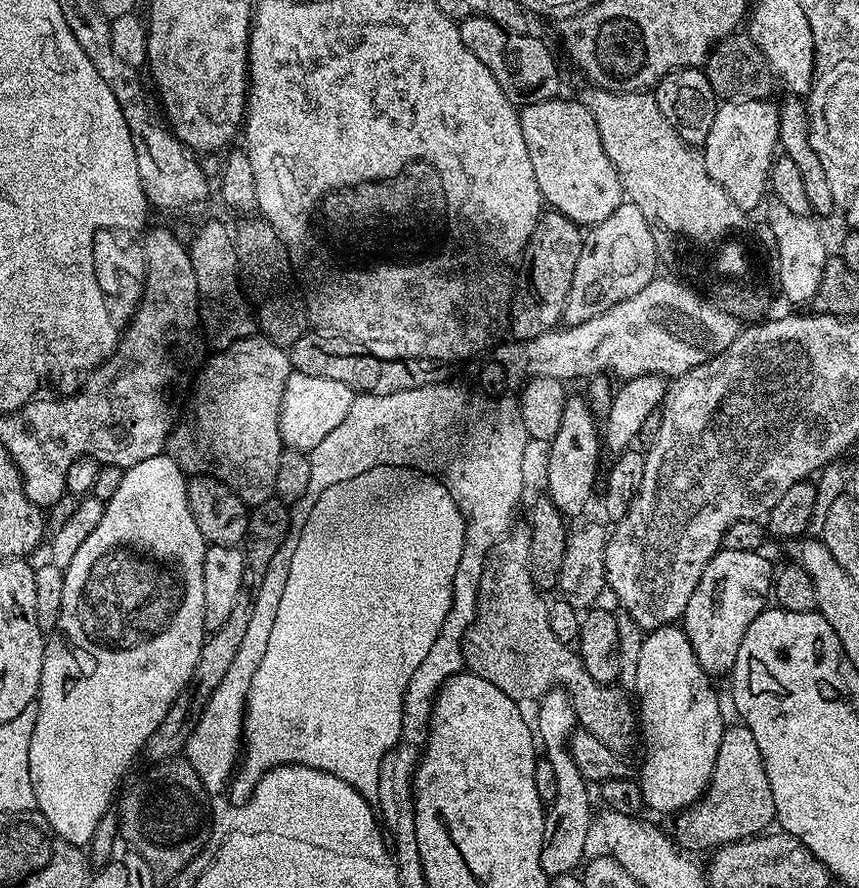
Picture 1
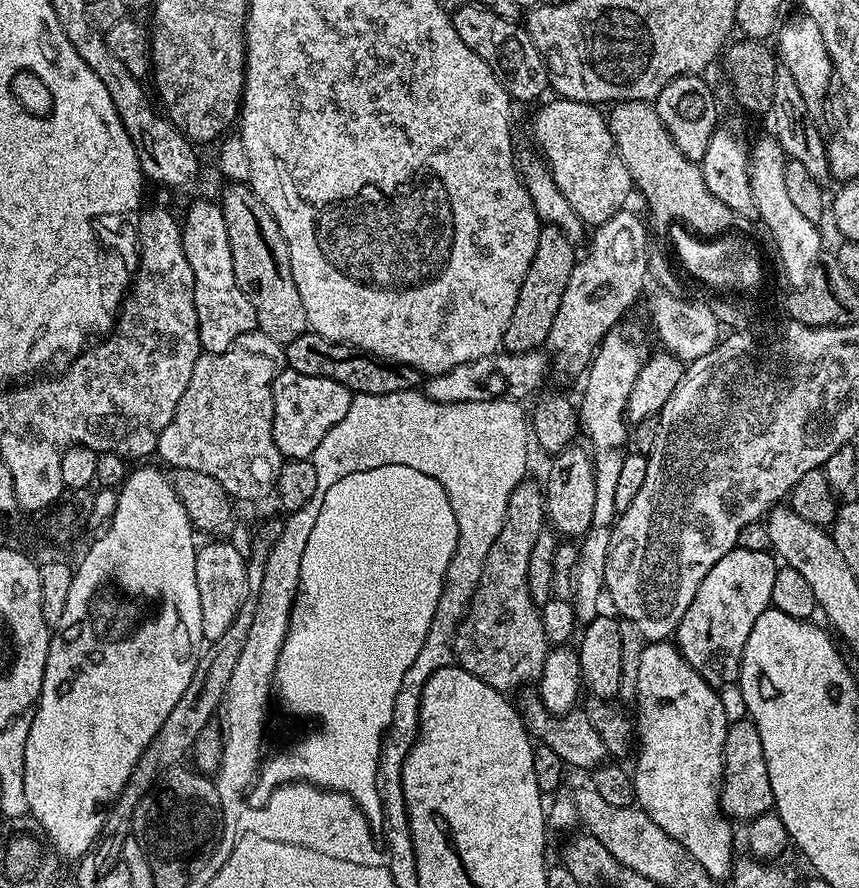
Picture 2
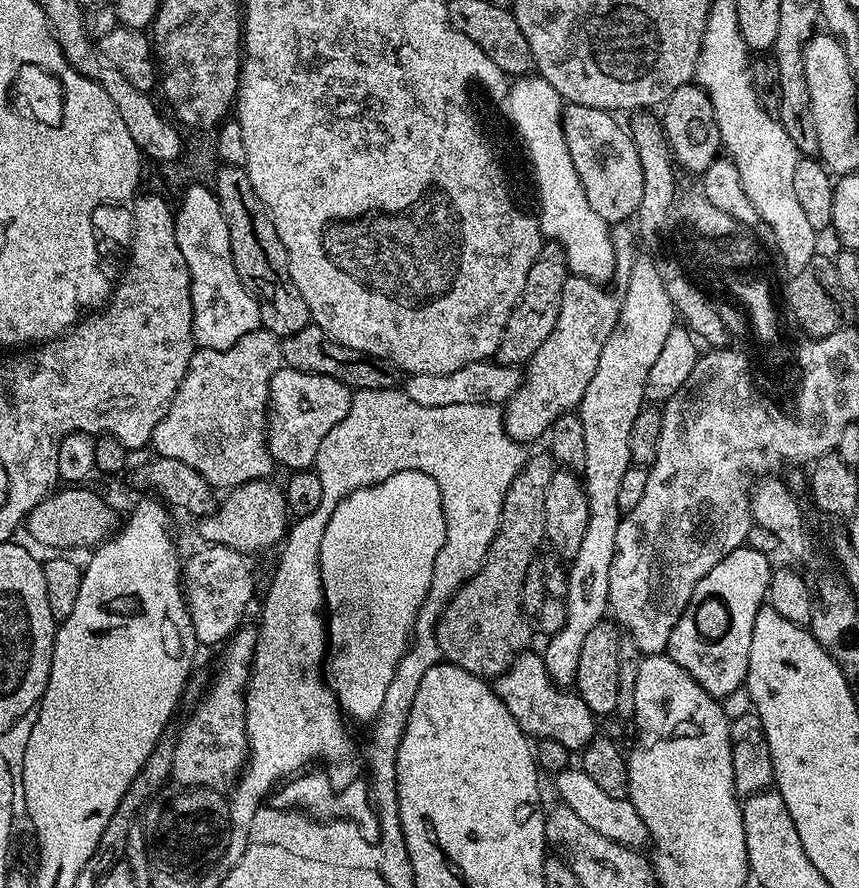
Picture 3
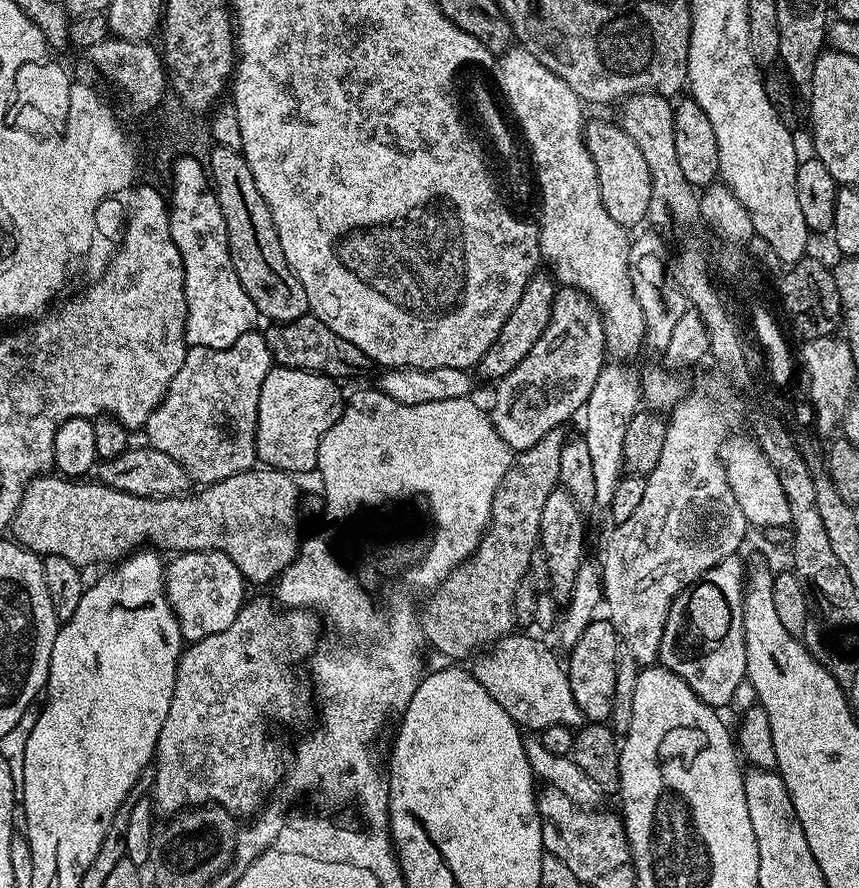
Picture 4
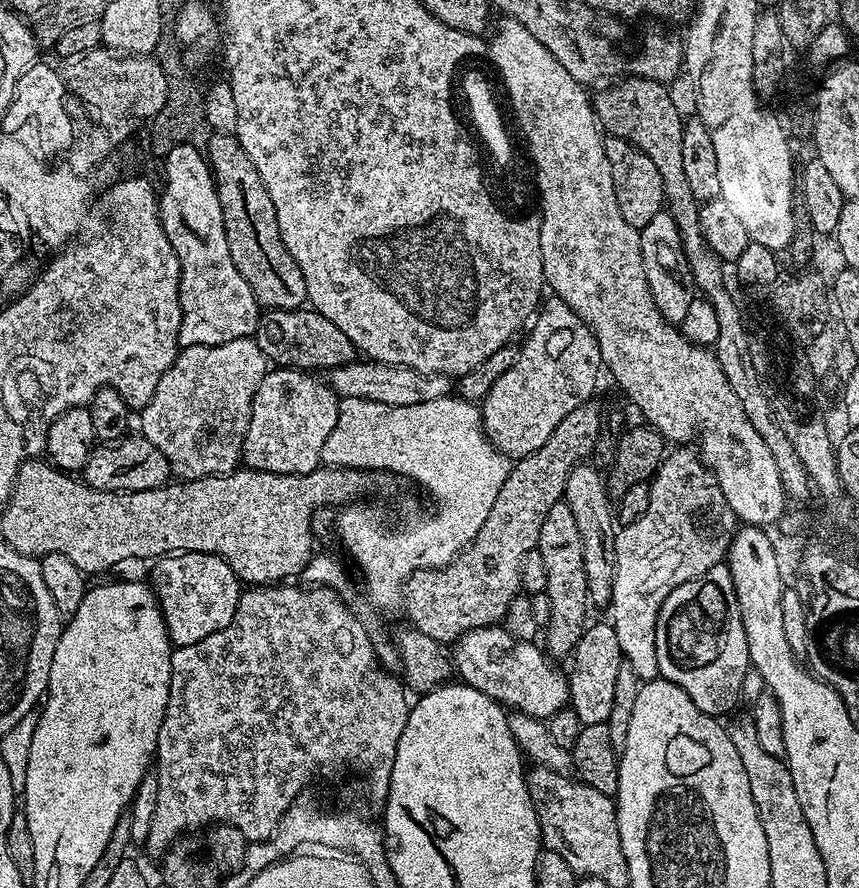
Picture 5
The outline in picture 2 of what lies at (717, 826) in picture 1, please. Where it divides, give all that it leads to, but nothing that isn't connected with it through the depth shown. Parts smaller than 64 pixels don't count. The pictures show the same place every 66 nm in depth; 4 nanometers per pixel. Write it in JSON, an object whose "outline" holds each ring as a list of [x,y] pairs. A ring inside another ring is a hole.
{"outline":[[[751,718],[731,721],[724,743],[724,781],[720,783],[720,806],[733,821],[750,822],[773,811],[770,770],[766,770],[766,754],[762,754],[762,738]]]}

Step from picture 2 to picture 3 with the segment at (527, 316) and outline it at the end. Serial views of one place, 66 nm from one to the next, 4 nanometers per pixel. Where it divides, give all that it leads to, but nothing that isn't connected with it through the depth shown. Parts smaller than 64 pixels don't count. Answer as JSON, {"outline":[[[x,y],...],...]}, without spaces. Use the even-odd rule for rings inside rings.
{"outline":[[[545,243],[540,256],[530,266],[530,274],[526,277],[526,286],[520,295],[520,301],[514,306],[510,318],[504,327],[502,342],[498,342],[495,363],[513,366],[527,365],[528,359],[550,338],[550,330],[554,330],[554,322],[558,322],[558,306],[562,306],[562,282],[569,276],[564,254],[557,244]]]}

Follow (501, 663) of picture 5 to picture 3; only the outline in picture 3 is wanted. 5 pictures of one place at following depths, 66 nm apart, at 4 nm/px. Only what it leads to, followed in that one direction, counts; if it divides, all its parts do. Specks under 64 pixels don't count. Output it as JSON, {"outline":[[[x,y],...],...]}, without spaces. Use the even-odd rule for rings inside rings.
{"outline":[[[532,650],[521,652],[505,672],[495,677],[494,691],[506,710],[510,710],[514,722],[518,722],[520,729],[536,740],[557,740],[568,748],[569,753],[576,754],[597,735],[598,720],[590,706],[586,706],[575,691],[562,690],[561,685],[553,682],[544,665],[543,655],[536,653],[535,656]]]}

